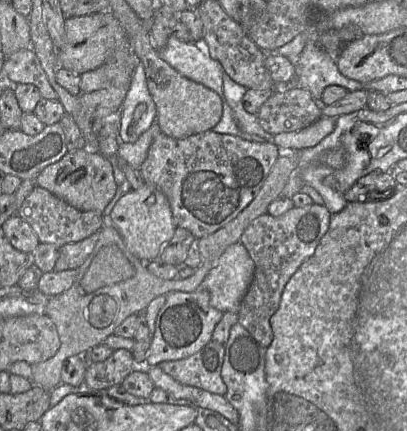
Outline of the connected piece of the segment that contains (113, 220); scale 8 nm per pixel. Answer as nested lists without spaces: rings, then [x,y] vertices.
[[[147,183],[123,195],[115,204],[109,219],[107,224],[118,230],[127,248],[142,261],[156,260],[177,229],[167,197],[155,186]]]

